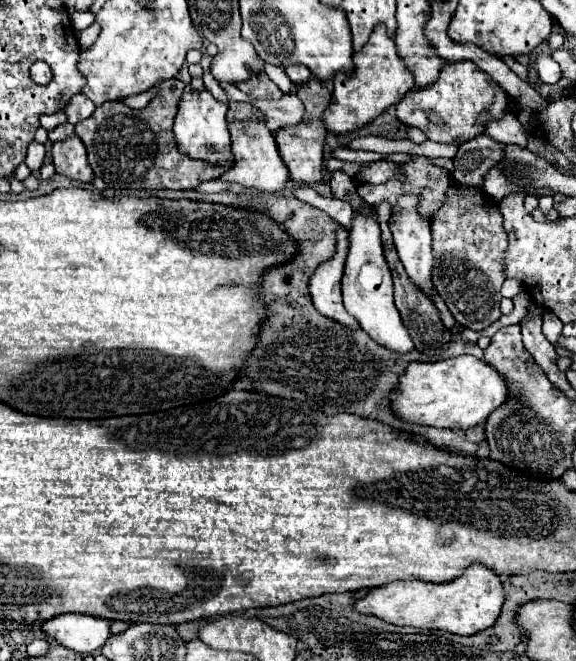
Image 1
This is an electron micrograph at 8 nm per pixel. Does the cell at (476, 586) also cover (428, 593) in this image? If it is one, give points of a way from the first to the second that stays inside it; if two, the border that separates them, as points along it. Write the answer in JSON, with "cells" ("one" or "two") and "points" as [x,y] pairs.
{"cells":"one","points":[[437,603]]}

